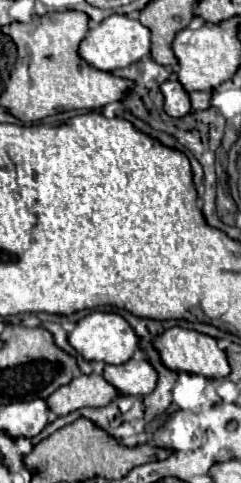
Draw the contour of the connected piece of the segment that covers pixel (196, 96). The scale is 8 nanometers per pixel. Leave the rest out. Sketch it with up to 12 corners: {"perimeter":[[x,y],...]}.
{"perimeter":[[190,92],[192,112],[206,110],[210,92]]}

